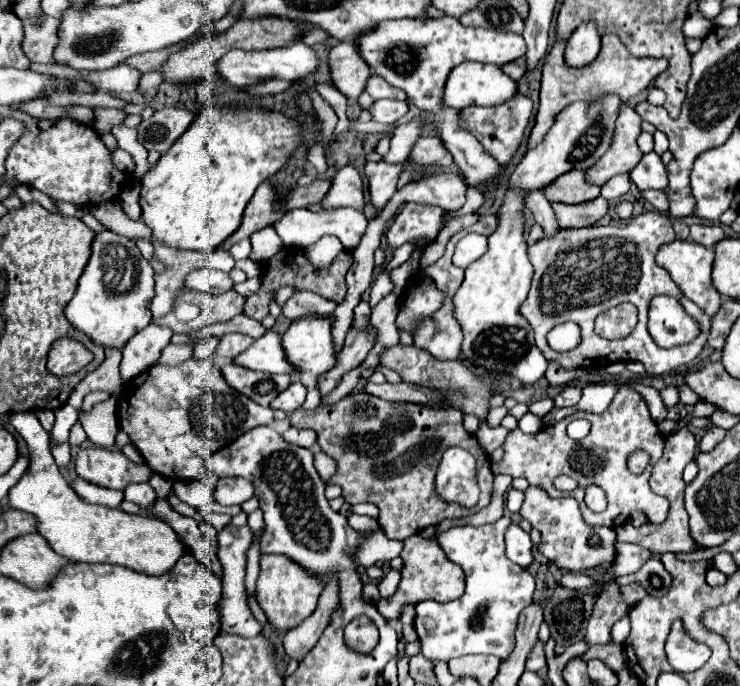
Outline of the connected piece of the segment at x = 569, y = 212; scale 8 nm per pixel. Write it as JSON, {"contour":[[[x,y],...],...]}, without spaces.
{"contour":[[[598,196],[582,204],[552,204],[552,208],[562,228],[582,228],[594,224],[608,212],[608,200]]]}

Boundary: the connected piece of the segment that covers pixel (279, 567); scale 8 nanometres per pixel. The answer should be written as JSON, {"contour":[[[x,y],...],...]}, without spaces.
{"contour":[[[280,554],[262,556],[260,576],[256,582],[256,598],[260,608],[266,612],[268,622],[276,628],[276,632],[284,634],[286,630],[300,626],[300,622],[304,622],[304,618],[308,618],[316,610],[320,592],[322,584],[316,578],[312,578],[306,570],[296,568],[294,562],[288,562],[288,558]]]}

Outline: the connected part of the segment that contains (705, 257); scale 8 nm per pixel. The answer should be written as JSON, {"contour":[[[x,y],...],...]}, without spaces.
{"contour":[[[672,240],[668,244],[662,244],[658,254],[656,254],[656,262],[670,272],[672,280],[676,282],[676,286],[682,290],[682,294],[686,298],[690,298],[694,304],[698,304],[708,316],[716,314],[716,310],[720,308],[722,296],[716,292],[716,288],[712,286],[710,280],[710,272],[712,272],[712,262],[714,262],[714,250],[704,248],[692,240]]]}

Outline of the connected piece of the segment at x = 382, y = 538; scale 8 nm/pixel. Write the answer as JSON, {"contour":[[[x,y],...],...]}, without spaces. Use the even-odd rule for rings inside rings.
{"contour":[[[378,528],[368,542],[364,542],[364,550],[360,552],[360,566],[372,566],[374,562],[390,562],[402,550],[402,542],[386,538],[386,534]]]}

